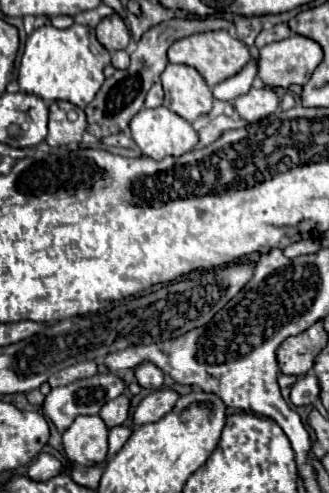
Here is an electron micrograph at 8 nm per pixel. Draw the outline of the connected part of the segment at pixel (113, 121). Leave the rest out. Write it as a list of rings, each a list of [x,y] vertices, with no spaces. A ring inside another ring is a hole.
[[[168,20],[168,22],[162,22],[154,28],[150,28],[138,42],[136,50],[132,52],[132,62],[126,70],[116,70],[110,78],[104,80],[104,84],[100,86],[100,90],[96,92],[96,98],[84,108],[86,112],[86,118],[88,118],[88,132],[92,136],[96,136],[98,140],[110,136],[110,134],[120,134],[128,128],[130,120],[134,118],[136,112],[142,110],[144,106],[144,98],[146,98],[146,92],[150,90],[150,86],[154,82],[160,80],[166,64],[168,64],[168,58],[166,58],[166,50],[172,42],[184,38],[184,36],[190,36],[190,34],[198,34],[198,32],[208,32],[208,30],[214,30],[218,24],[214,20]]]

